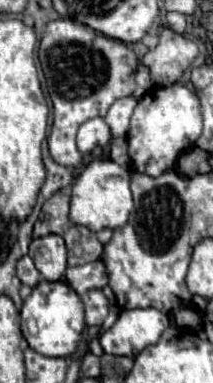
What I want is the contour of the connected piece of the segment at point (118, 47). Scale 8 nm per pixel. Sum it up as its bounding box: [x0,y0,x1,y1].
[40,18,136,168]

